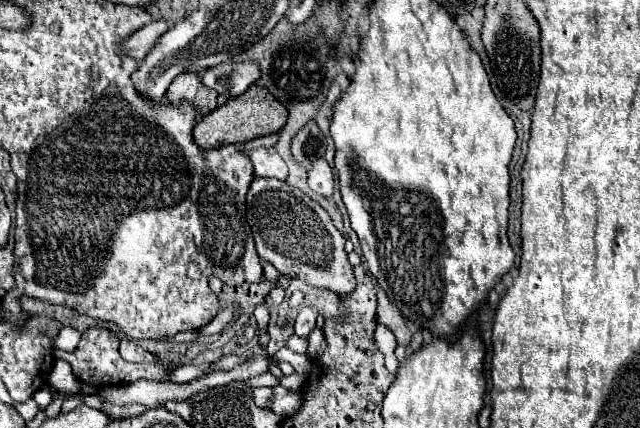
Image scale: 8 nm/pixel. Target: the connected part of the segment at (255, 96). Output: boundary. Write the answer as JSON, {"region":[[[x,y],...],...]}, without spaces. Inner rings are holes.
{"region":[[[251,86],[239,98],[231,98],[227,104],[215,108],[207,116],[199,118],[193,128],[193,140],[201,150],[209,150],[213,146],[227,146],[227,144],[245,144],[249,140],[275,134],[287,122],[287,110],[279,104],[265,88]]]}

